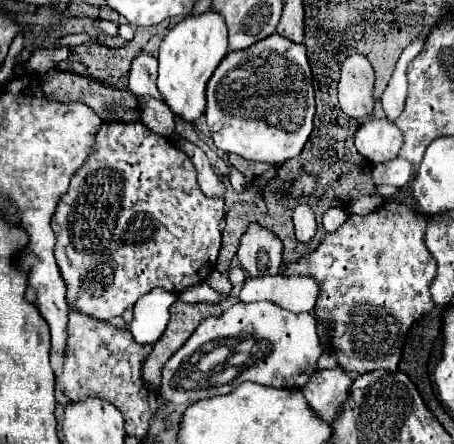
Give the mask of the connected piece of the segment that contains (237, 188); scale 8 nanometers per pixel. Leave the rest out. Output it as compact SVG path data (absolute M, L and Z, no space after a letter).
M230 166L229 181L234 191L237 193L243 192L247 187L245 176L232 166Z

